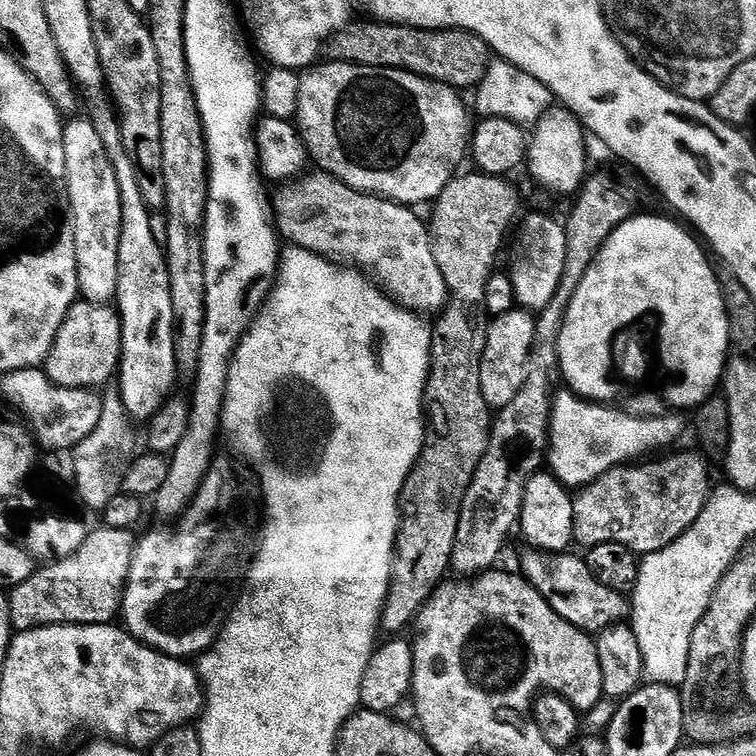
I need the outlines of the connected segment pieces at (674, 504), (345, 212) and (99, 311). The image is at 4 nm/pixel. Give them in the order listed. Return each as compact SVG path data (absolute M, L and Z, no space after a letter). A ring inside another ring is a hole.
M684 452L681 456L672 456L669 460L664 460L661 464L644 464L641 468L632 468L633 466L621 466L611 468L609 472L602 474L597 480L590 481L575 493L572 503L572 534L577 545L584 544L585 549L594 547L595 544L605 544L614 542L626 546L632 552L637 554L647 554L654 551L660 551L668 545L675 542L678 537L684 534L693 522L702 514L704 508L709 505L709 493L714 488L714 482L708 477L708 464L696 452Z
M308 174L295 182L285 183L281 188L284 189L280 192L280 201L274 204L274 208L275 211L276 208L280 211L278 232L283 239L285 236L286 239L292 240L288 242L295 247L305 248L308 252L317 252L320 256L339 258L341 261L351 262L364 270L372 268L371 275L379 281L384 291L401 308L407 308L409 312L436 314L443 309L450 294L448 282L442 278L441 268L434 258L429 225L425 221L423 224L412 213L415 211L409 205L395 204L392 200L382 199L381 196L372 196L369 192L359 192L327 174L323 178L313 178L311 174ZM391 240L396 244L408 245L405 248L388 248L383 252L380 247L390 243Z
M76 302L44 359L42 371L63 388L91 388L113 379L120 361L120 312L104 302Z

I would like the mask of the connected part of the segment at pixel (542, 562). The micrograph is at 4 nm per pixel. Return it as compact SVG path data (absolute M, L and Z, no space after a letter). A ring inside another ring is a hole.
M528 550L520 560L519 571L552 609L566 622L589 634L599 633L601 628L619 624L629 615L630 604L625 593L607 588L588 568L587 559L572 556L568 552L541 552Z

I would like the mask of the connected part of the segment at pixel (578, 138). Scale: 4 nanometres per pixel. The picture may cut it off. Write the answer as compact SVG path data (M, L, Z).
M553 106L536 121L531 132L532 137L530 134L526 140L526 169L528 168L529 174L542 187L549 188L560 196L571 197L579 193L589 171L588 152L584 149L584 136L586 137L584 125L567 108Z

